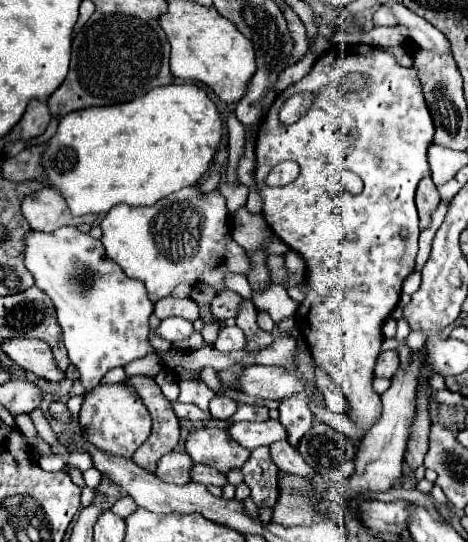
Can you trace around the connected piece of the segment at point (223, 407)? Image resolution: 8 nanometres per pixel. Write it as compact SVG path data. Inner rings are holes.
M214 397L210 401L210 415L214 419L230 419L238 409L238 403L230 397Z

